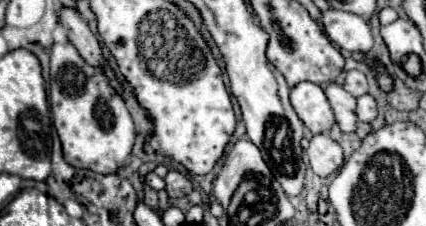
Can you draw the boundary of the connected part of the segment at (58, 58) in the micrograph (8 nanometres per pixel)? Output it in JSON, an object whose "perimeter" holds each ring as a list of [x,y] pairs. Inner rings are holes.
{"perimeter":[[[54,44],[50,56],[50,108],[62,142],[64,160],[74,168],[116,174],[134,146],[134,122],[124,100],[110,92],[98,68],[88,66],[72,44]]]}

